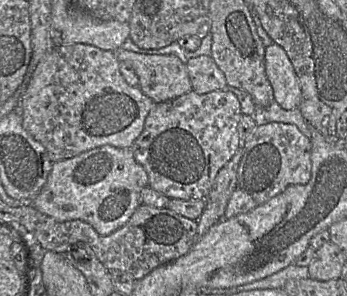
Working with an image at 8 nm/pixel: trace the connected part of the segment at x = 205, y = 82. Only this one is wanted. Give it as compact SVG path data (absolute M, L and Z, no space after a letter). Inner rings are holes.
M210 55L189 59L186 68L192 86L191 90L197 94L224 90L227 85L224 73Z

